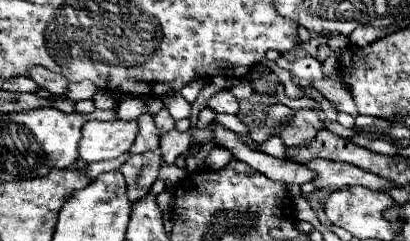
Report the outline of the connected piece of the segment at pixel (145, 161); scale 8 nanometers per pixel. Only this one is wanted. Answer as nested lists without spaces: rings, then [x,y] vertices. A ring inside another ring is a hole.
[[[161,150],[145,152],[145,154],[131,154],[129,160],[121,166],[121,172],[125,176],[127,184],[127,198],[131,204],[141,200],[153,186],[159,168],[161,168],[163,154]]]

